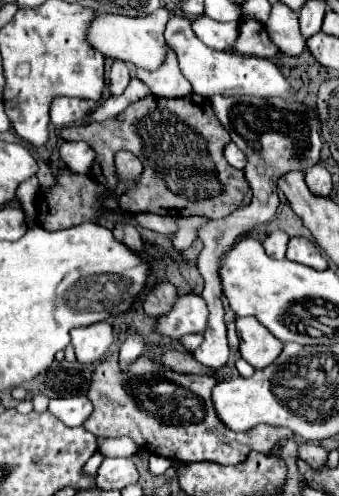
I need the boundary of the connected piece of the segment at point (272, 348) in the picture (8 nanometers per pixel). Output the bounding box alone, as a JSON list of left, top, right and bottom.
[236,318,282,370]

